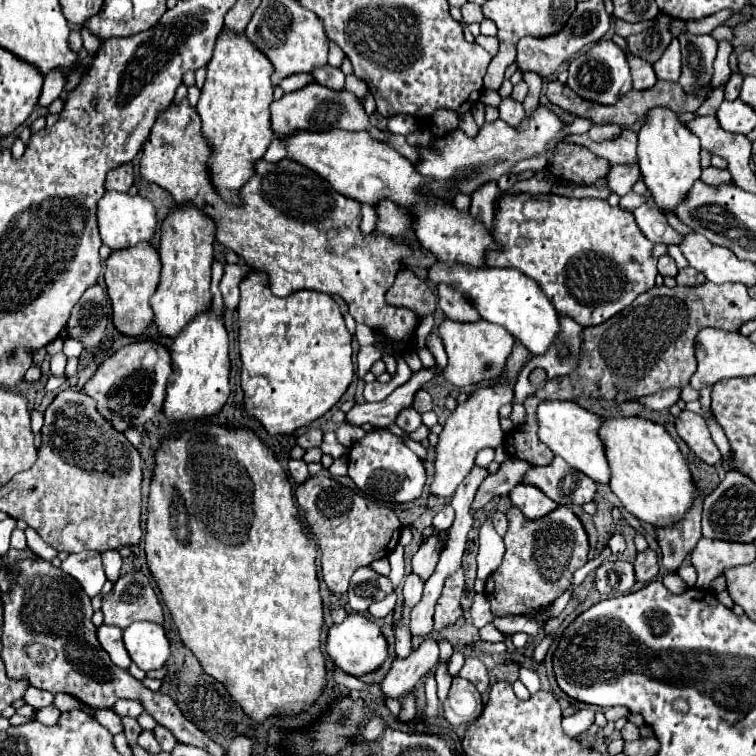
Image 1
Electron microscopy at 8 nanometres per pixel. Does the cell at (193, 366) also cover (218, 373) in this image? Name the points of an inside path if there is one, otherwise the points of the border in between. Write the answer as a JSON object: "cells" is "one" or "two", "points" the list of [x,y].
{"cells":"one","points":[[213,371]]}

